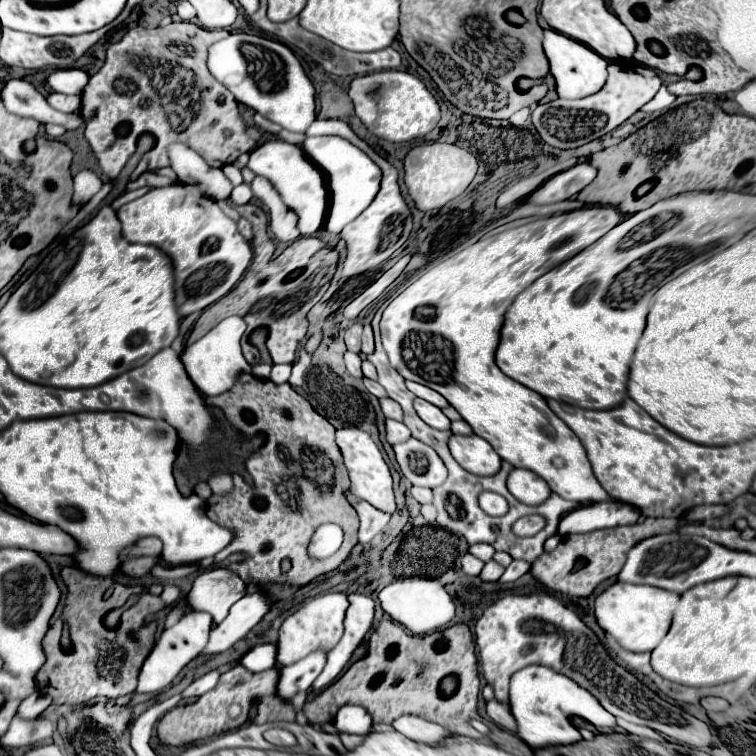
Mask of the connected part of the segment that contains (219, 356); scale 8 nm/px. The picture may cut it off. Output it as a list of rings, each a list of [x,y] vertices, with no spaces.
[[[229,316],[223,322],[219,322],[209,334],[205,334],[201,340],[197,340],[195,344],[183,350],[181,360],[187,368],[187,374],[205,396],[217,396],[227,392],[235,384],[239,374],[251,372],[251,366],[247,364],[241,352],[241,336],[245,330],[247,330],[247,324],[241,316]]]

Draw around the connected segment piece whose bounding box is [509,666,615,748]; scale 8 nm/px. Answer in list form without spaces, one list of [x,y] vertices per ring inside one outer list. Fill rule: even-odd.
[[[527,666],[519,672],[515,672],[511,678],[509,702],[511,702],[511,712],[513,712],[517,726],[519,726],[517,736],[523,742],[527,742],[531,748],[543,748],[549,744],[573,744],[573,742],[581,740],[581,734],[577,730],[573,730],[573,738],[543,738],[543,736],[563,736],[563,734],[557,734],[559,730],[553,730],[553,734],[541,732],[541,738],[539,738],[533,730],[539,724],[543,724],[543,720],[545,722],[553,720],[553,722],[561,724],[561,730],[569,728],[569,720],[573,716],[579,716],[579,718],[591,722],[595,728],[613,728],[615,726],[615,718],[605,708],[601,708],[601,704],[595,700],[593,694],[589,694],[585,688],[575,684],[571,678],[551,670],[547,666]]]

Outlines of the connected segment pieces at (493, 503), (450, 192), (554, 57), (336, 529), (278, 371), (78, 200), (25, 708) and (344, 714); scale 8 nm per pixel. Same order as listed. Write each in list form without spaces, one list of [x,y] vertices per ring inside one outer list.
[[[481,492],[479,506],[489,516],[503,516],[503,514],[507,514],[507,500],[501,494],[495,494],[495,492]]]
[[[441,142],[419,144],[411,148],[405,156],[405,184],[415,206],[423,212],[443,208],[449,200],[463,194],[463,190],[475,178],[475,172],[477,172],[475,156],[469,150],[459,148],[455,144],[441,144]]]
[[[545,28],[543,48],[545,48],[545,54],[551,64],[551,74],[555,76],[555,82],[557,82],[559,98],[585,98],[589,94],[599,92],[605,86],[609,60],[605,60],[603,56],[593,52],[589,46],[585,46],[565,34],[559,34],[551,28]]]
[[[323,524],[317,528],[317,532],[313,534],[311,542],[309,542],[309,554],[313,558],[327,558],[333,552],[339,550],[344,539],[344,533],[341,526],[337,524]]]
[[[273,364],[269,378],[275,384],[285,384],[289,380],[289,376],[291,376],[291,364]]]
[[[81,170],[75,176],[75,192],[73,192],[73,206],[83,206],[87,204],[99,190],[101,190],[103,182],[99,180],[99,176],[91,170]]]
[[[35,692],[35,694],[27,696],[27,698],[19,704],[17,716],[23,718],[23,720],[33,720],[33,718],[37,718],[49,704],[51,704],[51,696],[41,694],[41,692]]]
[[[345,704],[339,708],[335,722],[333,722],[341,732],[349,734],[369,734],[371,730],[371,716],[363,706],[357,704]]]

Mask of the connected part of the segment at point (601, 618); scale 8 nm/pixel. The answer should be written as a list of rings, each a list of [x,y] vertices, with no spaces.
[[[615,582],[595,598],[597,624],[609,632],[625,650],[651,652],[671,626],[673,608],[679,602],[679,594],[653,586],[637,586]]]

